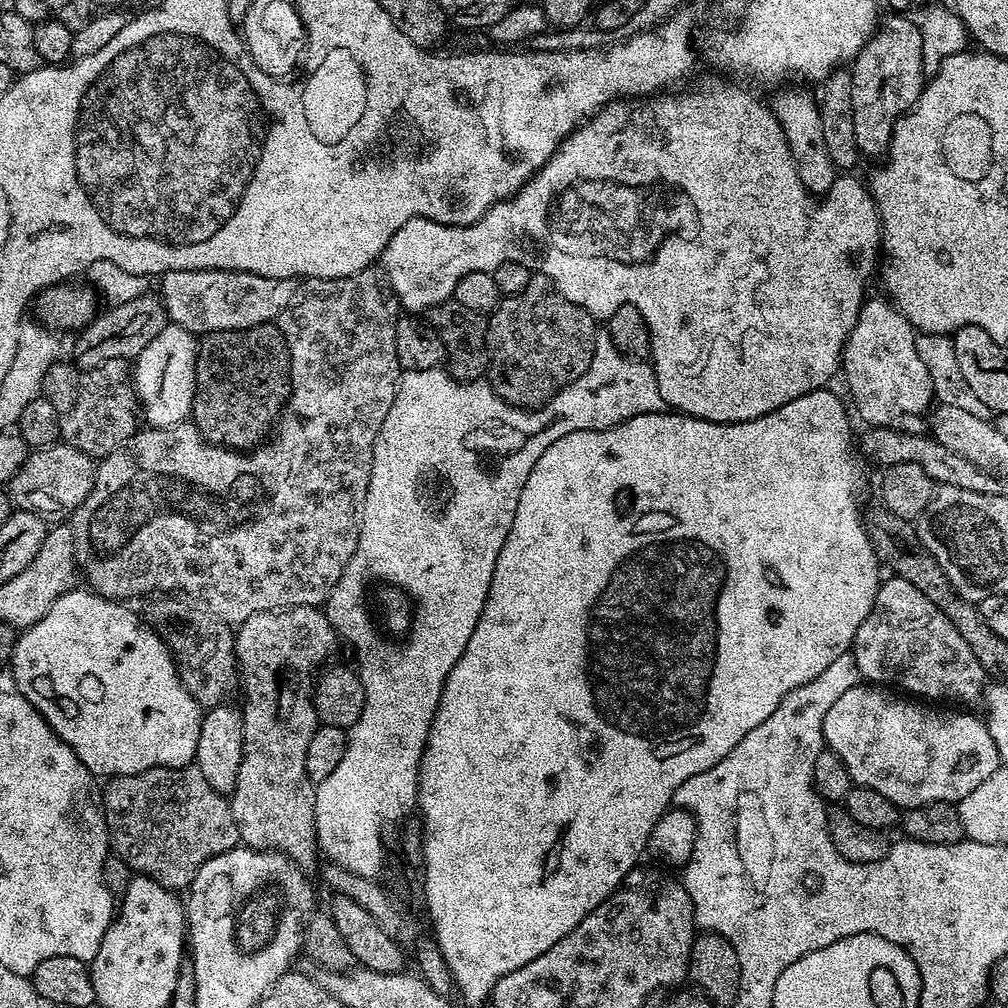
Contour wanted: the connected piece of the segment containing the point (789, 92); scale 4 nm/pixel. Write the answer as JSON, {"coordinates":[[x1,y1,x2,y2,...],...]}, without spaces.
{"coordinates":[[788,88,770,100,770,107,786,134,786,142,790,146,790,154,794,158,794,170,798,170,798,178,802,178,802,186,806,186,809,192,817,198,827,196,828,191,834,186,838,169,834,166,834,162,830,162,830,154,826,154,826,142,822,139,822,118,817,97,813,93,811,96,810,93,803,92,800,88]]}

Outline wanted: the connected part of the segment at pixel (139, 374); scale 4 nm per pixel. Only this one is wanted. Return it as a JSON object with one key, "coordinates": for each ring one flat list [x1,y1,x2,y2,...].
{"coordinates":[[169,323,160,331,158,338,146,346,134,361,134,383,136,386,136,399,142,409,142,416,148,419,147,423,154,428,171,428,174,424,185,423,192,415,194,390,196,389,196,354,198,340,191,332,182,326]]}

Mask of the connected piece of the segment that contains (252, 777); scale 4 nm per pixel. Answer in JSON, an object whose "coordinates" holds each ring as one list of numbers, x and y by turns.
{"coordinates":[[294,606,293,608,283,608,282,610,278,610,277,612,259,612,258,614,250,614,250,618,246,618,243,622,241,622,240,625,238,625,238,627,235,629,234,635,236,638,236,668,238,669,238,673,240,672,240,682,238,678,238,684,239,687,240,684,242,687,244,687,245,700,245,704,242,704,242,711,244,713,244,745,242,746,242,766,238,766,238,782,236,783,236,789,234,789,230,794,232,814,234,822,237,823,238,834,240,835,239,843,249,848,258,848,261,850,267,850,269,852,281,852,283,856,290,857,291,860,293,860,298,867,305,870,311,870,311,868,314,867,316,864,316,852,318,856,318,845,316,842,316,784,306,774,306,746,310,746,310,738,316,732,316,729,318,727,316,706,312,697,314,692,314,677,317,675,318,672,318,669,316,670,316,667,318,667,319,664,322,663,323,660,326,659,327,656,335,650,336,644,338,645,336,629,332,627,332,623,328,621,328,616,319,607,311,608,310,606]]}

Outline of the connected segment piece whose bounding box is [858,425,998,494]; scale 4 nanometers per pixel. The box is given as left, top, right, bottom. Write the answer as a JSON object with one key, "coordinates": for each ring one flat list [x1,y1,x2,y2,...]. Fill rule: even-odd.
{"coordinates":[[876,425,867,427,861,440,859,437,858,448,861,455,867,459,880,464,879,467,885,468,890,465,898,465,901,462,912,462,922,466,922,470,930,475,930,478,937,485,946,484,950,486,960,486,964,490,974,490,975,493,992,494,997,491,997,479,974,466,960,454,955,454,946,446,942,446,936,438,927,433,912,433,898,431,896,428,878,427]]}

